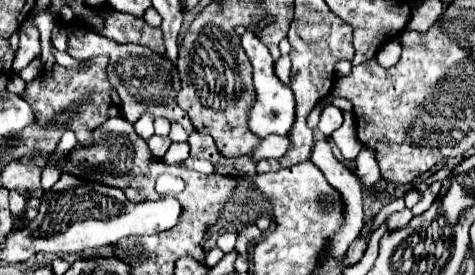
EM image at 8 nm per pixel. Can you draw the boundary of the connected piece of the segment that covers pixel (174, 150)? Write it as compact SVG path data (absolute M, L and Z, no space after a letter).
M187 141L182 143L172 143L162 158L166 165L171 165L183 161L189 157L190 146Z

